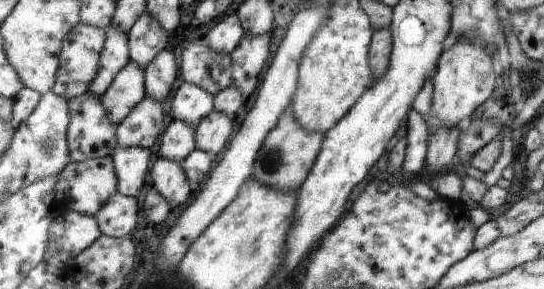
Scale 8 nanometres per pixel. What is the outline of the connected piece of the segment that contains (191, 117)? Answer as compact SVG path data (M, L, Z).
M182 81L175 89L170 113L173 119L184 121L197 129L206 115L214 111L214 106L214 96L205 88Z

